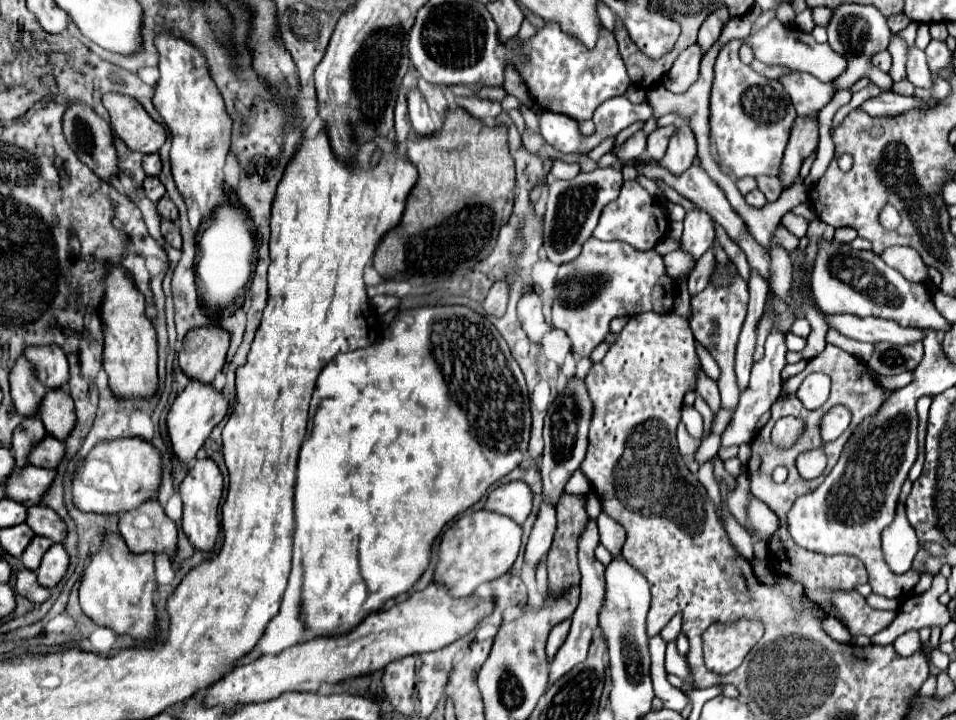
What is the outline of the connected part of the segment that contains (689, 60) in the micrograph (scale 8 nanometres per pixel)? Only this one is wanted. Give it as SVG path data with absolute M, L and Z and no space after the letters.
M695 43L691 47L687 47L677 61L673 63L673 67L669 69L663 85L671 91L671 93L685 93L699 77L699 63L701 63L701 47Z

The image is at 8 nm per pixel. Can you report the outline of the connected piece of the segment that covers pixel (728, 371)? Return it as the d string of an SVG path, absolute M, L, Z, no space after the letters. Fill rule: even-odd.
M737 275L737 281L731 281L729 287L709 287L705 291L701 291L697 297L691 299L691 307L693 307L693 315L691 315L691 329L695 333L695 339L699 343L703 343L711 355L717 359L719 367L721 367L721 375L717 379L719 391L721 391L721 409L727 411L735 411L737 409L737 397L739 397L739 387L735 381L735 373L733 373L733 359L735 359L735 345L737 345L737 337L745 319L745 309L747 309L747 283ZM711 321L717 321L717 333L711 333Z

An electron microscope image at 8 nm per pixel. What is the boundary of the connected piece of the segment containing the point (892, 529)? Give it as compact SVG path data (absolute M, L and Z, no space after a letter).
M905 505L897 506L895 521L881 533L885 561L895 573L905 573L911 569L915 553L919 549L915 529L905 517Z

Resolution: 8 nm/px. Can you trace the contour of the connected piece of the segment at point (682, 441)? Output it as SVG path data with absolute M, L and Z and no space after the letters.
M680 422L677 427L676 439L681 455L695 455L697 447L701 445L701 439L697 441L697 439L691 439L691 437L689 437L689 433L686 431L686 427L682 422Z

